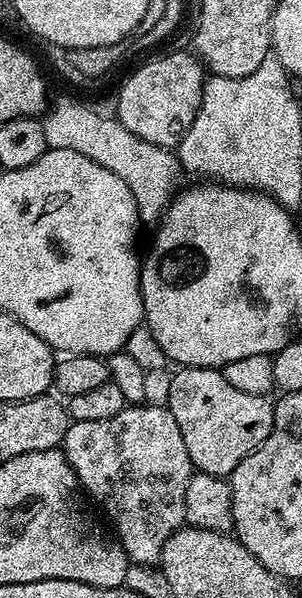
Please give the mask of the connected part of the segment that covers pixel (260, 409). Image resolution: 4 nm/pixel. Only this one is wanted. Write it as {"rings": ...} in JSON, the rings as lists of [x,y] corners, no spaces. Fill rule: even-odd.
{"rings":[[[185,366],[168,382],[166,408],[178,420],[178,429],[199,473],[230,476],[274,428],[274,402],[268,396],[250,396],[230,385],[223,372],[207,366]]]}

